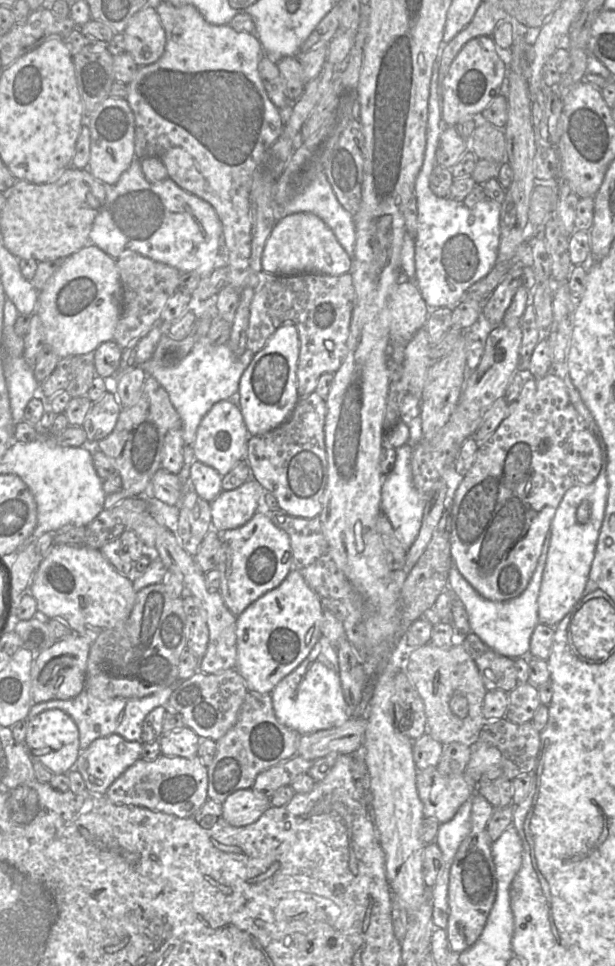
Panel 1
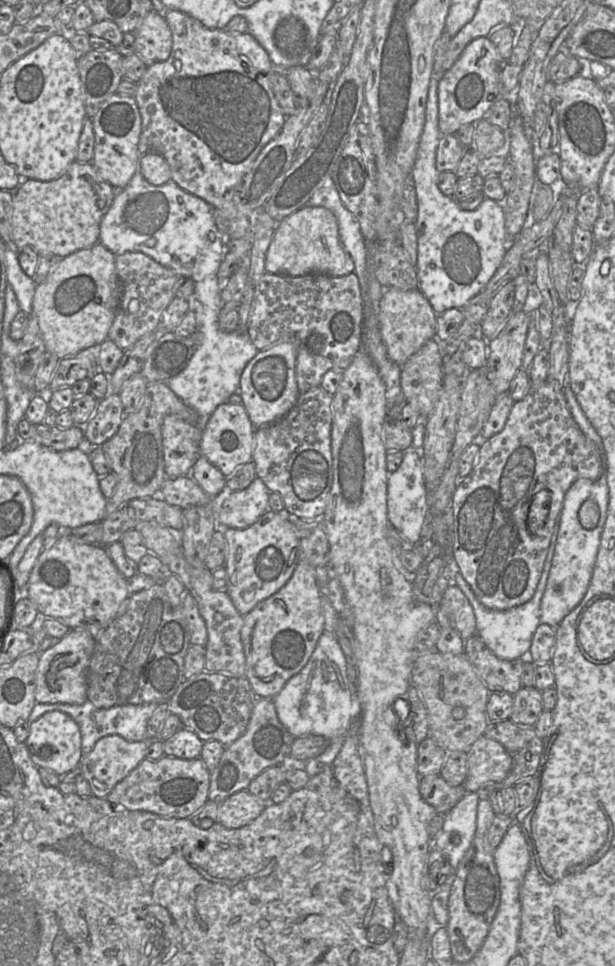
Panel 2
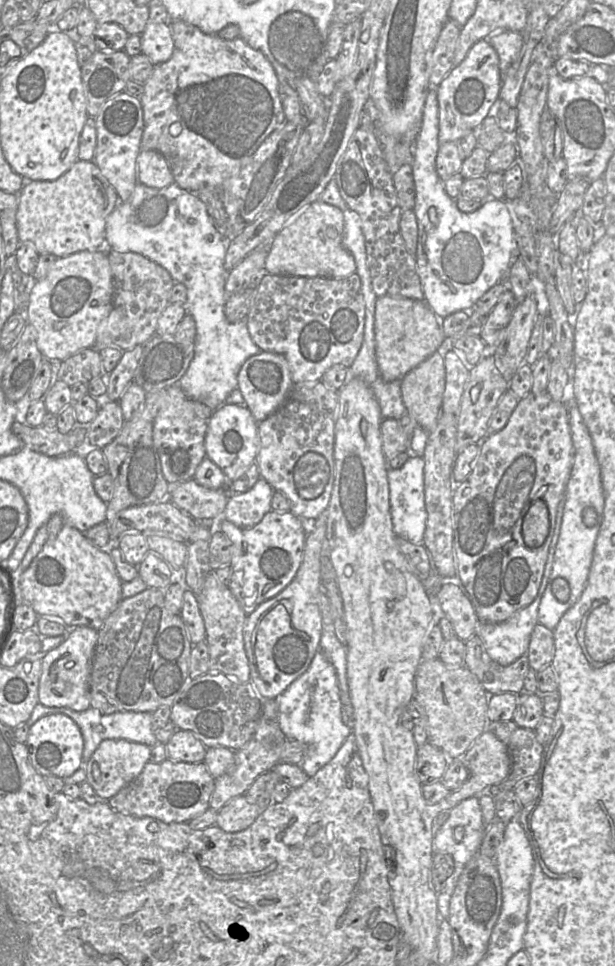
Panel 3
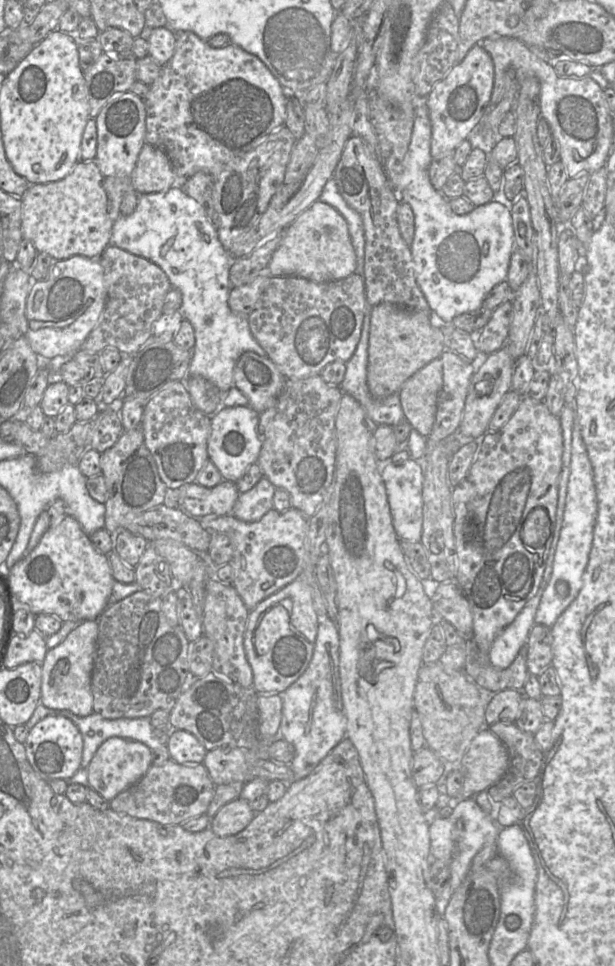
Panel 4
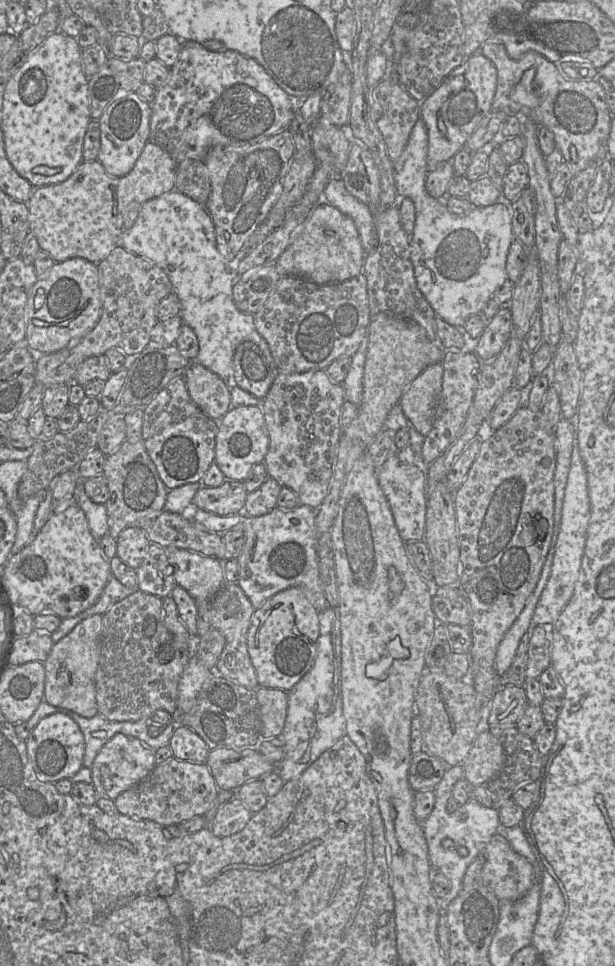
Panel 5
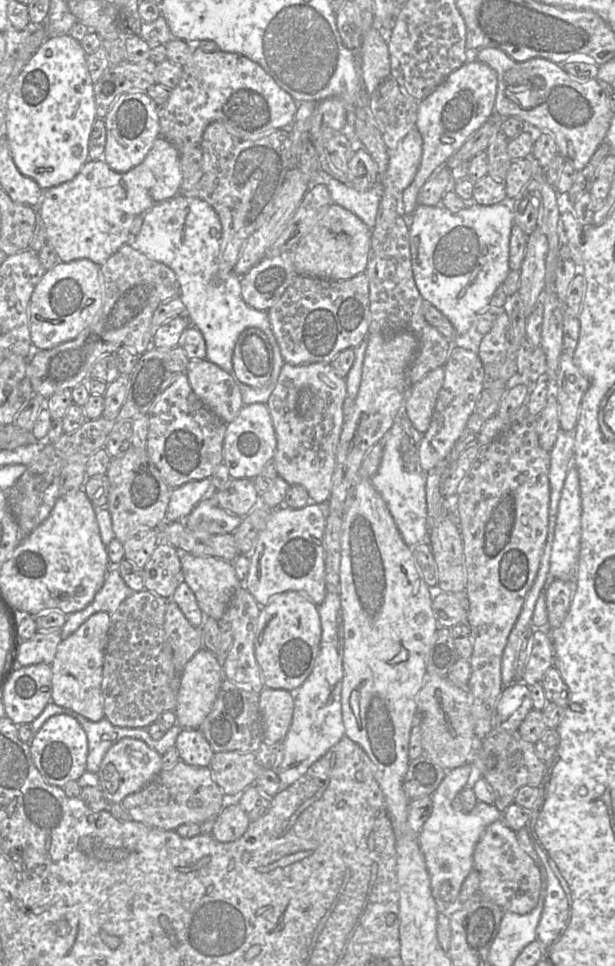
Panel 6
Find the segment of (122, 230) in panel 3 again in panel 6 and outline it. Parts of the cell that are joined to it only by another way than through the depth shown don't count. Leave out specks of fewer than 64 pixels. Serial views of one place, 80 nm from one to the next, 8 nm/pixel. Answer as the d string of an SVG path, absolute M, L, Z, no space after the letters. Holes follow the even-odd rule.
M179 193L140 215L144 215L141 230L134 239L131 239L129 234L126 244L174 271L180 284L179 297L185 306L185 316L191 325L202 333L205 340L206 359L233 375L240 388L244 405L266 404L285 361L272 331L267 311L256 310L244 302L241 295L241 277L235 273L230 273L227 279L219 277L218 254L222 226L216 211L203 200L185 197ZM249 327L262 330L273 350L271 377L261 388L240 382L233 371L232 355L235 343L239 335Z

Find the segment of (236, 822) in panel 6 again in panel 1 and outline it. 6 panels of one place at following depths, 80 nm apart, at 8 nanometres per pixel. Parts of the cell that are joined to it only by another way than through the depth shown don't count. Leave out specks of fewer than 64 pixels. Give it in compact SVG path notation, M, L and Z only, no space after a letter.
M251 788L239 789L222 803L221 817L232 826L245 826L258 820L270 806L270 798L257 795Z

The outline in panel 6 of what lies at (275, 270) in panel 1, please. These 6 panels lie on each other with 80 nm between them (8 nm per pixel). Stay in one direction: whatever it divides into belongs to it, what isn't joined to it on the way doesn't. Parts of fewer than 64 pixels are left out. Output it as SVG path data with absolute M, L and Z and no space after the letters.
M331 203L316 224L290 251L297 274L325 280L348 280L364 273L371 249L371 229L354 213Z

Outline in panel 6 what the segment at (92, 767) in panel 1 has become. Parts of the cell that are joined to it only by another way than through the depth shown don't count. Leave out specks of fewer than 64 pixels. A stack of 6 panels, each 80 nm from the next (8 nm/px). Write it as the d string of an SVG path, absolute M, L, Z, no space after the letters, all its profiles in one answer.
M124 737L113 744L104 755L96 773L98 786L110 803L121 803L127 795L148 784L162 769L161 755L157 751L140 739Z

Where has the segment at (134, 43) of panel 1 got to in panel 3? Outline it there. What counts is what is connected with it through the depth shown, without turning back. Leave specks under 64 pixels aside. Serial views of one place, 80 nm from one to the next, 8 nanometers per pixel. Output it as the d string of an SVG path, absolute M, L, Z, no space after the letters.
M149 21L141 33L141 54L146 55L154 65L169 60L174 42L170 24Z

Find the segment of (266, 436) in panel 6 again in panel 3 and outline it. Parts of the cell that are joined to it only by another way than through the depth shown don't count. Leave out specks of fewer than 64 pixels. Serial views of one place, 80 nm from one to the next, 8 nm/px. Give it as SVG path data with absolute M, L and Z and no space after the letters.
M224 403L214 410L205 435L206 456L223 472L228 482L255 462L258 452L258 423L245 406Z

